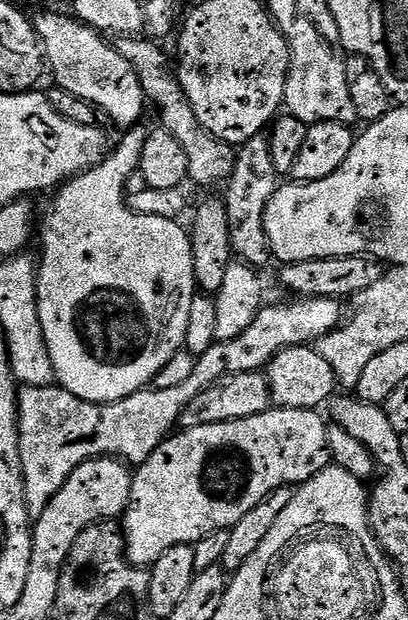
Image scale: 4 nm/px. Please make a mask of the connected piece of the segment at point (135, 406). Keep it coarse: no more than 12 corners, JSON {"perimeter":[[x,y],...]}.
{"perimeter":[[338,299],[262,306],[179,388],[118,402],[19,390],[30,519],[89,458],[147,461],[224,374],[264,371],[343,321]]}

